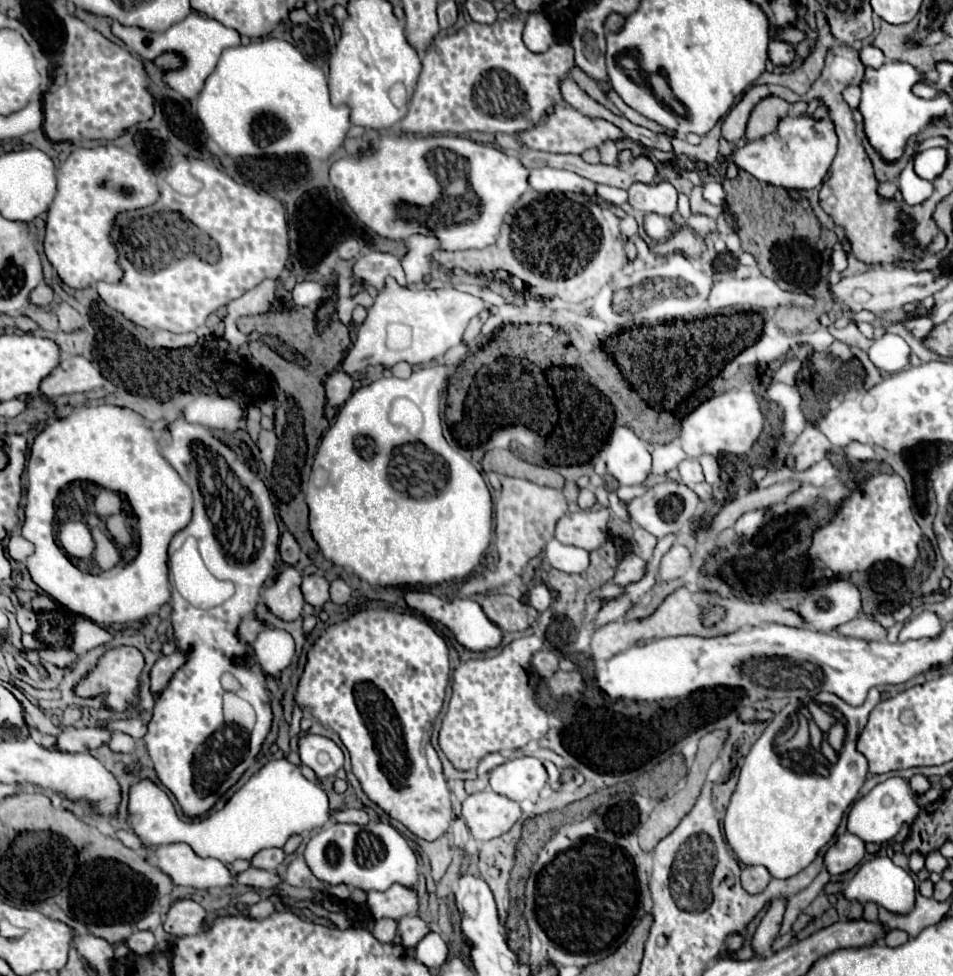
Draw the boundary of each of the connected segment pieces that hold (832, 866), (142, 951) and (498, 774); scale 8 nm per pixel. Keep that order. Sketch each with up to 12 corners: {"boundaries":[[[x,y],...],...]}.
{"boundaries":[[[844,833],[824,853],[830,875],[852,871],[866,843]],[[134,931],[130,951],[152,953],[156,939],[150,931]],[[518,757],[490,771],[490,787],[512,801],[536,797],[546,769]]]}

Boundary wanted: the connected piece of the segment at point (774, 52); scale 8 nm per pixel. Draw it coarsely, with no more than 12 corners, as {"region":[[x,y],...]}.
{"region":[[774,39],[768,45],[768,59],[780,67],[796,59],[796,47]]}

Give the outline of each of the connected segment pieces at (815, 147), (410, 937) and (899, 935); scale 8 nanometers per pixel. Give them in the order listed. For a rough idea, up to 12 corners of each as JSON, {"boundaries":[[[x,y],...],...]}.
{"boundaries":[[[786,115],[736,149],[758,181],[822,185],[838,145],[834,123]],[[414,917],[398,921],[402,945],[416,943],[430,931],[428,923]],[[888,931],[882,939],[886,947],[898,947],[908,941],[908,933]]]}

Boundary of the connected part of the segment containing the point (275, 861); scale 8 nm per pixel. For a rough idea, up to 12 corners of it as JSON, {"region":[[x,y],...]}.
{"region":[[262,849],[252,867],[276,871],[284,861],[282,849]]}

